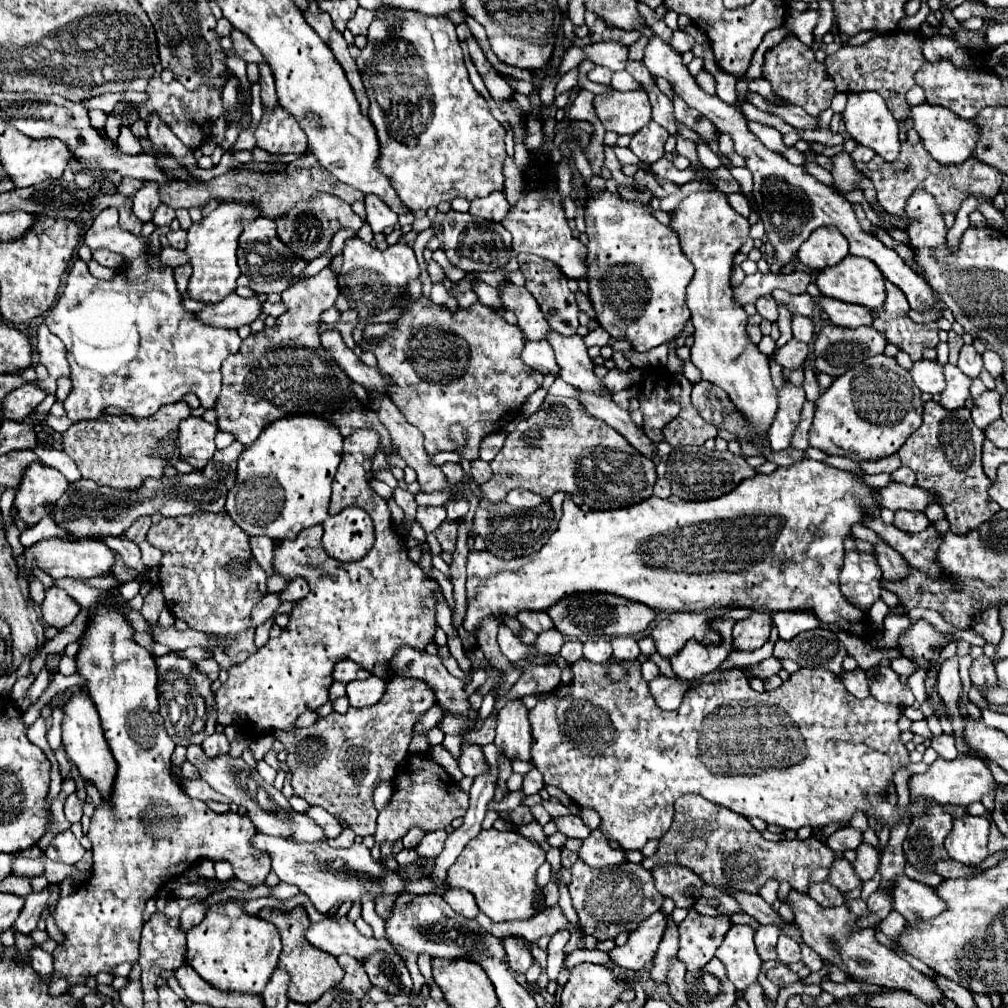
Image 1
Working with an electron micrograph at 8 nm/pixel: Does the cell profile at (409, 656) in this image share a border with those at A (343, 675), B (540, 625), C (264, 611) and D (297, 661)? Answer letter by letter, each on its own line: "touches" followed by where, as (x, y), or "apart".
A: apart
B: apart
C: apart
D: touches (401, 648)

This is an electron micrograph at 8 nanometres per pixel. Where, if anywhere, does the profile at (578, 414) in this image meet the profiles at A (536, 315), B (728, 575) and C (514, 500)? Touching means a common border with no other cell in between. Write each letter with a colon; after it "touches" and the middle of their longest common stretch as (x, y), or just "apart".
A: apart
B: touches (621, 507)
C: touches (528, 490)

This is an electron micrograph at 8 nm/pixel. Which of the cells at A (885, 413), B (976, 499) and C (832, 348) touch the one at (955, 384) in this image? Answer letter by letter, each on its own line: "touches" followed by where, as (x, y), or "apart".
A: apart
B: touches (949, 409)
C: apart

